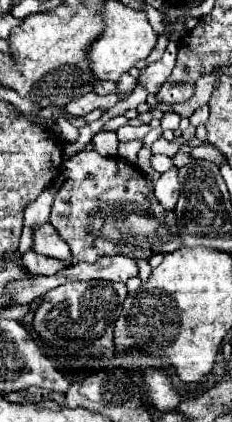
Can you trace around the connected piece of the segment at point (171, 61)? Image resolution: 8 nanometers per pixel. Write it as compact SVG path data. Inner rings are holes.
M171 41L161 57L161 61L151 63L149 67L145 67L139 75L141 85L149 91L149 93L157 93L161 89L161 85L167 81L167 77L171 75L173 67L175 67L175 57L177 57L177 41Z

